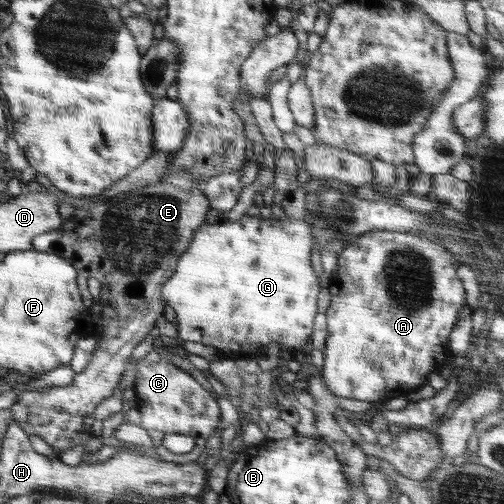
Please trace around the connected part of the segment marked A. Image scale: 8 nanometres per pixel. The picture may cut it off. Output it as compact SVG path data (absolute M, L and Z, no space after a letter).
M390 230L371 231L361 235L337 254L338 270L329 277L329 286L327 287L332 297L332 303L325 313L328 324L328 338L326 338L323 350L324 365L320 375L328 390L332 391L337 397L348 397L350 400L386 401L392 400L392 398L402 398L402 396L408 396L411 392L416 392L418 388L428 384L430 374L439 374L453 356L450 344L448 344L448 336L454 330L454 325L458 322L462 308L467 306L466 291L464 291L462 280L458 278L458 273L456 273L456 268L461 264L462 262L458 261L450 251L439 244L421 238L414 233Z

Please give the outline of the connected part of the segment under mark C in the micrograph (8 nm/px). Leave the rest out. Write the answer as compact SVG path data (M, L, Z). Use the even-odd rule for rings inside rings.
M154 350L147 353L135 365L137 371L133 389L136 409L140 414L141 427L148 433L158 458L166 462L186 464L196 461L205 453L206 442L219 425L221 413L218 404L190 374L165 360ZM166 434L186 434L192 436L196 446L188 454L173 454L162 444Z

